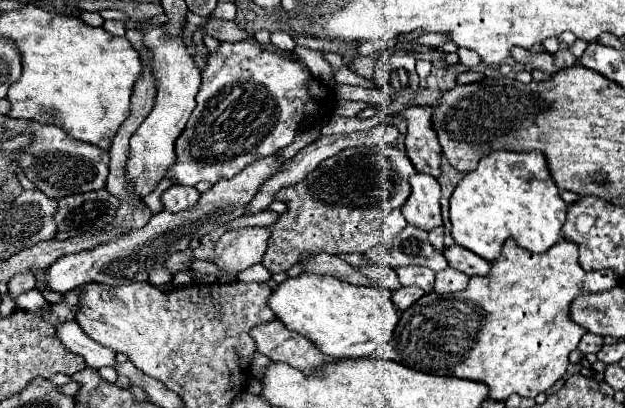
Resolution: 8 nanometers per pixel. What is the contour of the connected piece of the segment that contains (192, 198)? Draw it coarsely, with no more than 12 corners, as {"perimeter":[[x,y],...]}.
{"perimeter":[[171,185],[161,201],[167,211],[191,209],[201,193],[195,187]]}

